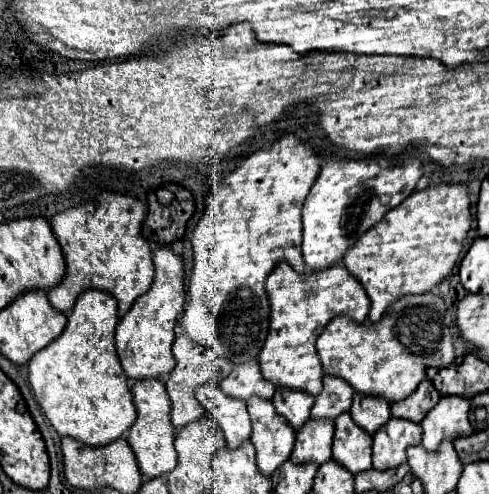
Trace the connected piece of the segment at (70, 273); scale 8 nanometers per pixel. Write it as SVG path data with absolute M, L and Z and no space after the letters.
M101 191L95 201L65 209L51 219L53 233L59 239L67 265L61 283L47 293L57 311L69 313L77 297L93 287L111 293L119 301L119 317L123 317L133 301L149 291L153 283L153 259L149 243L141 235L145 213L147 207L143 201L121 193Z

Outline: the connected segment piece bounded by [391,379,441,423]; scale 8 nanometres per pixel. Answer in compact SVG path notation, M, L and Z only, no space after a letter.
M423 379L421 387L417 387L417 391L409 395L409 399L401 399L391 405L391 415L399 419L409 419L413 423L421 423L427 411L431 411L437 405L439 397L441 393L433 387L433 383L429 379Z

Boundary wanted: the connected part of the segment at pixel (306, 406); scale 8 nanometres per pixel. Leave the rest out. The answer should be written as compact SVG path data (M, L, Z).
M277 387L273 395L273 405L277 413L283 415L295 429L299 429L309 419L309 411L313 403L315 403L313 395L307 395L297 389Z

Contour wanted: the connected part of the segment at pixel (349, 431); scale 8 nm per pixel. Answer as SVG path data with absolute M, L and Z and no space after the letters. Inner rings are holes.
M349 411L335 419L333 459L347 467L353 475L371 469L371 435L351 419Z

